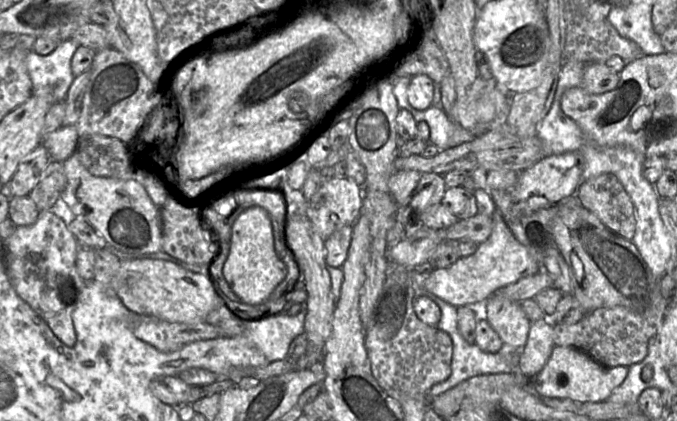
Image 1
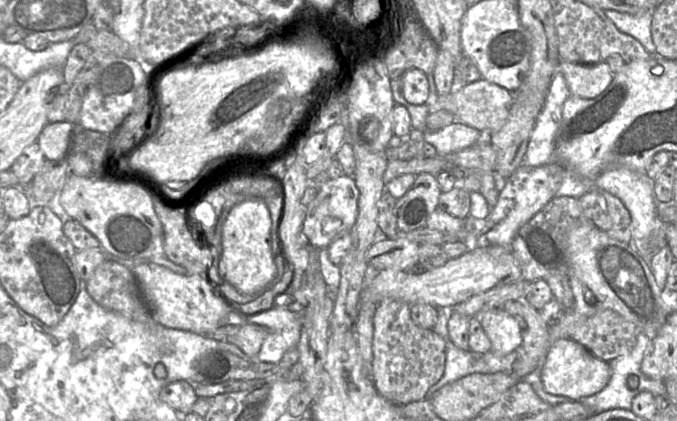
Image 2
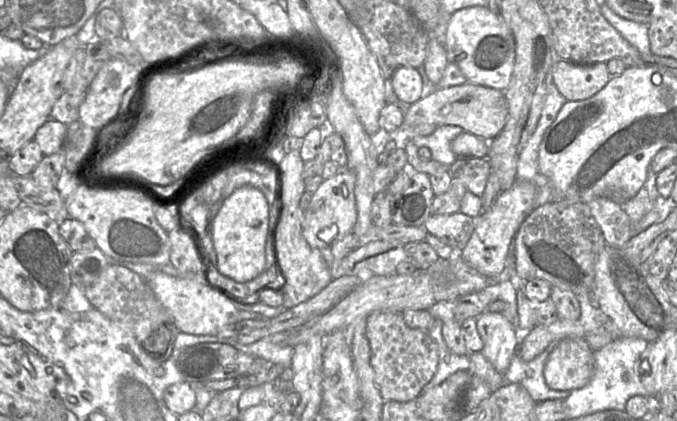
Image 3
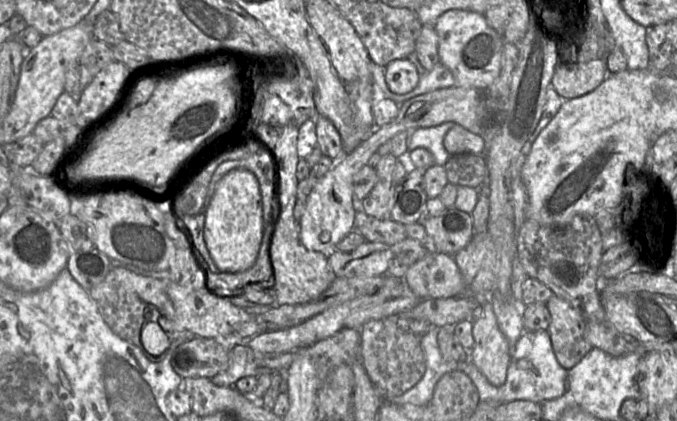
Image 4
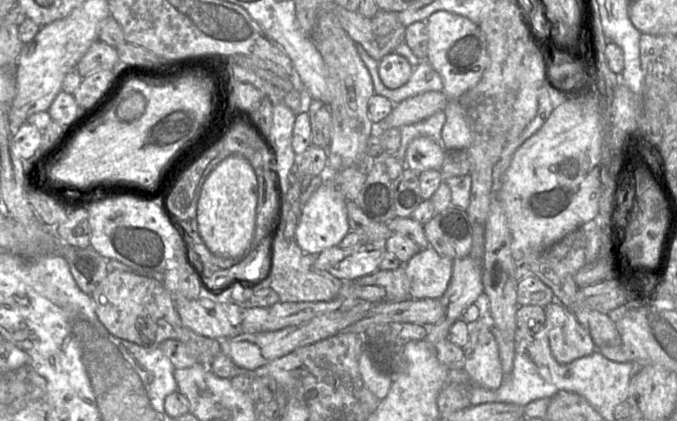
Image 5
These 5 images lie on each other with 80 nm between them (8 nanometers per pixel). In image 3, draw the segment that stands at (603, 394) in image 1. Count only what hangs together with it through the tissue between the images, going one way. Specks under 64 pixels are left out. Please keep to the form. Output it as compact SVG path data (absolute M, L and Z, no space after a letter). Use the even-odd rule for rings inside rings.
M566 338L554 346L544 367L549 388L573 391L585 387L594 370L593 351L581 338Z

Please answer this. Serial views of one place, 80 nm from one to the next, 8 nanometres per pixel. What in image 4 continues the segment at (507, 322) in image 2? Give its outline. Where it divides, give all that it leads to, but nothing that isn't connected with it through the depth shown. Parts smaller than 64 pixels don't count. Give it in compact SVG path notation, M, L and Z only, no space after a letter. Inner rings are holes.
M490 304L484 305L481 316L473 322L472 336L474 345L468 351L468 359L490 384L502 386L506 381L512 356Z

